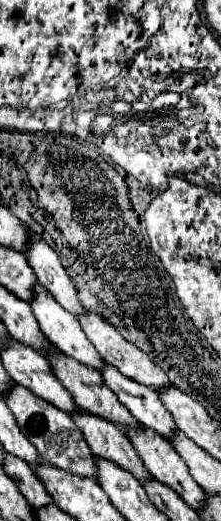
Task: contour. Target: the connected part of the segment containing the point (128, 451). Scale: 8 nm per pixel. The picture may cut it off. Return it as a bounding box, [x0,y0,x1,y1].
[71,411,151,483]

